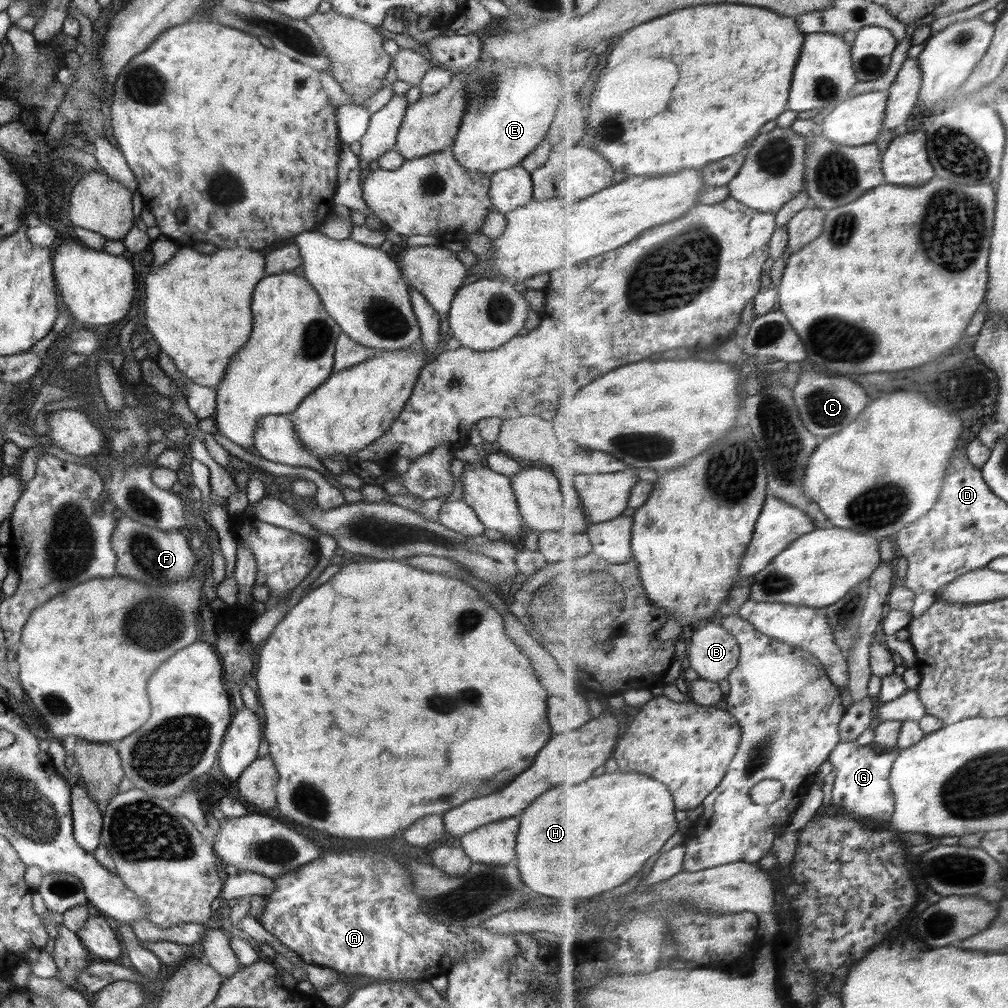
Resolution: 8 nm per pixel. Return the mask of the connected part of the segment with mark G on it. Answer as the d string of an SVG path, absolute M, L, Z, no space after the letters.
M842 741L829 760L837 774L833 791L835 811L887 826L897 811L897 798L892 788L891 776L900 753L901 750L882 753L875 744L862 746L857 741Z

